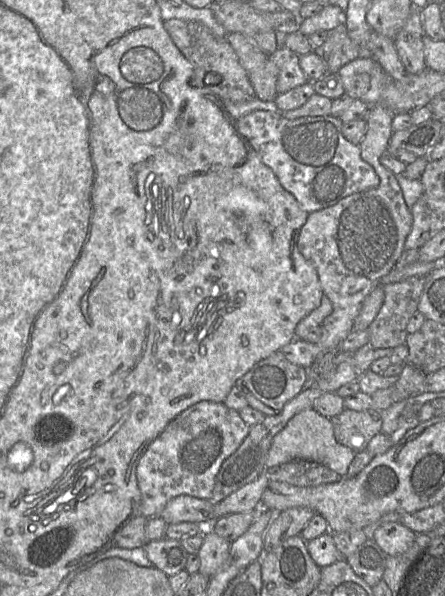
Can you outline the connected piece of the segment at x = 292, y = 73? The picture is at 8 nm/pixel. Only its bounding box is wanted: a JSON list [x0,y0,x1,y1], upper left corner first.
[269,45,308,94]

